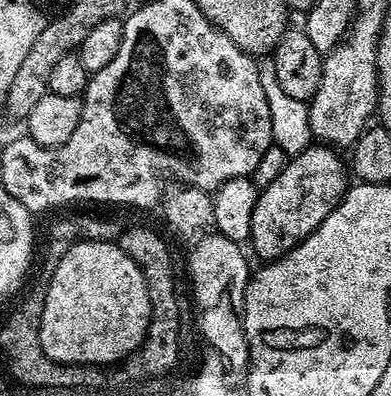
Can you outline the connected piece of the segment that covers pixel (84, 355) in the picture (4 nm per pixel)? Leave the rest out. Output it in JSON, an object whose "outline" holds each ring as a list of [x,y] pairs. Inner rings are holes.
{"outline":[[[80,240],[60,258],[42,302],[40,346],[58,364],[106,366],[125,361],[142,344],[150,325],[144,274],[117,243]]]}

